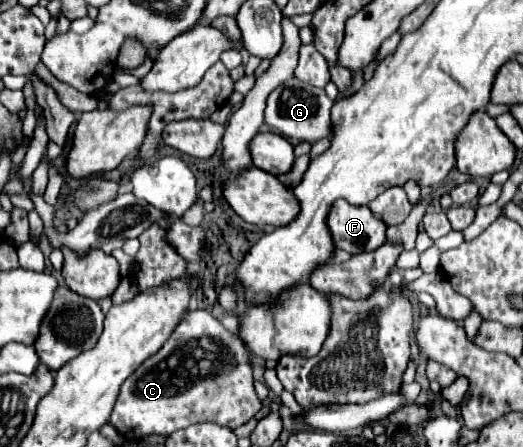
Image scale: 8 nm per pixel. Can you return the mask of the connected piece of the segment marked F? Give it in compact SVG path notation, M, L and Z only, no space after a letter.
M345 200L333 202L327 218L337 248L349 254L375 250L385 242L385 222L377 218L369 206L353 206Z

